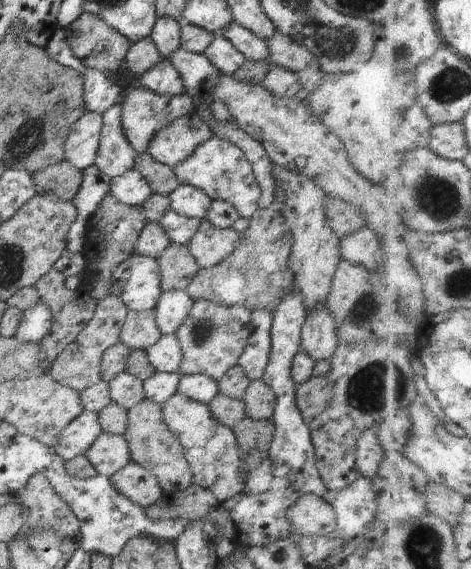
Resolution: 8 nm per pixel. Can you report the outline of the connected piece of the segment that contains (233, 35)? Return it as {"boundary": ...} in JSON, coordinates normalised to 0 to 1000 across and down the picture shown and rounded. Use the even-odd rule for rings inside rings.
{"boundary":[[[495,37],[465,62],[480,65],[522,104],[537,107],[571,105],[571,86],[567,86],[565,72],[546,65],[541,58],[533,58],[531,51],[520,51]]]}

